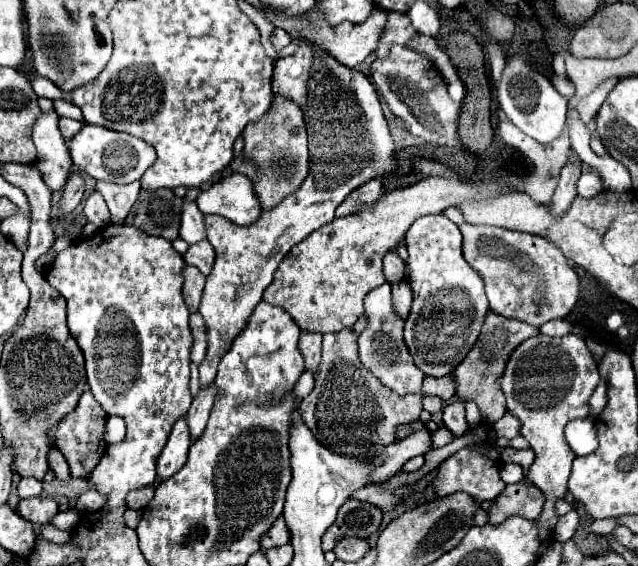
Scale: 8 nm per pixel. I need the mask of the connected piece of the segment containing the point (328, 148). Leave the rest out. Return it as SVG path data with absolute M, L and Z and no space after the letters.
M295 41L295 43L297 43L297 51L275 63L273 83L281 97L295 101L303 111L307 135L309 135L309 155L311 155L309 157L309 177L299 187L299 191L285 197L271 211L263 211L259 221L249 227L239 227L219 215L205 215L207 239L215 247L217 259L215 259L213 271L207 277L207 285L205 285L201 307L199 307L199 313L203 315L203 321L207 327L207 355L205 355L203 363L199 365L201 389L209 387L215 381L217 365L219 365L221 357L229 351L233 339L243 331L249 315L261 301L263 291L271 285L273 273L277 271L283 257L291 251L291 247L297 245L299 241L303 241L313 231L317 231L319 227L331 223L335 219L335 209L345 201L345 197L351 191L355 191L357 187L361 187L363 183L367 183L375 177L385 177L385 175L391 175L397 171L393 137L391 137L389 125L383 117L377 91L375 91L373 83L369 81L369 77L357 69L341 65L327 51L323 51L323 47L317 47L317 45L311 45L305 41Z

